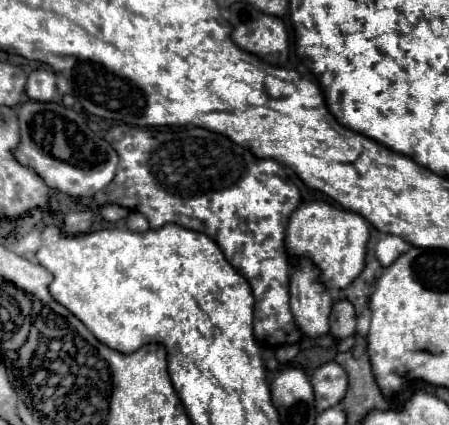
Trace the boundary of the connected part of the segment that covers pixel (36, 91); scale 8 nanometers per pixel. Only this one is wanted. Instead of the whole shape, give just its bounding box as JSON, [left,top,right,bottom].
[25,69,57,101]

